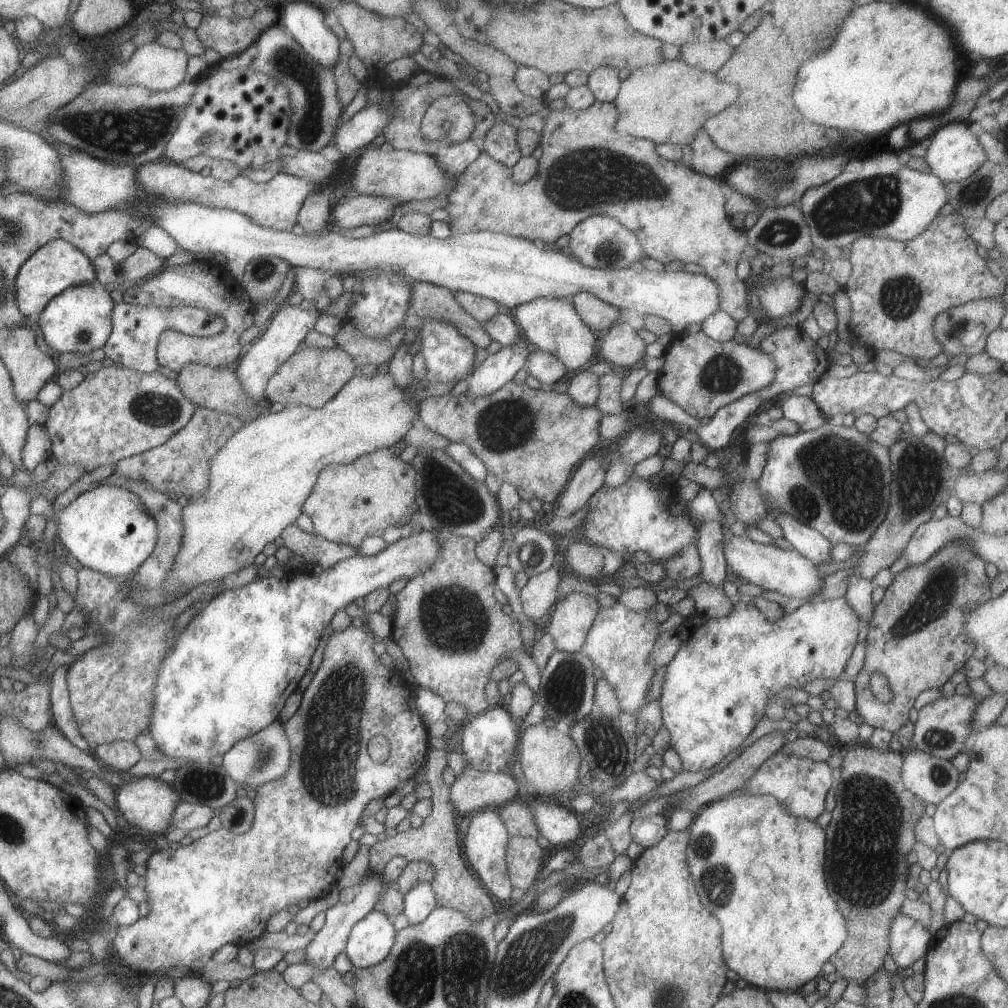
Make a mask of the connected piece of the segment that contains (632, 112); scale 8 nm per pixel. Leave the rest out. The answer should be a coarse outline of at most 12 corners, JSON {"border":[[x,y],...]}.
{"border":[[681,59],[626,72],[614,129],[690,145],[737,86]]}

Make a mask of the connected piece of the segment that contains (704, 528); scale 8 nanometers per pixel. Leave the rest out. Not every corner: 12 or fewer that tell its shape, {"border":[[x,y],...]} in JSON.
{"border":[[719,521],[697,526],[702,582],[715,587],[727,575]]}

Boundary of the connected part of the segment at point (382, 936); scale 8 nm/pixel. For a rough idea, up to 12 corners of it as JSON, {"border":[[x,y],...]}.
{"border":[[371,909],[353,924],[344,952],[352,967],[382,962],[395,933]]}

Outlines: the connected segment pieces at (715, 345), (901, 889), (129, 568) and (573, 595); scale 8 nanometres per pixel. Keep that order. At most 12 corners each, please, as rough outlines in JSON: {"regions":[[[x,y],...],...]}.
{"regions":[[[674,335],[659,394],[698,420],[774,377],[759,347]],[[843,750],[824,879],[846,920],[829,956],[881,970],[926,805],[903,752]],[[101,483],[57,513],[61,549],[129,577],[156,545],[141,499]],[[571,591],[549,614],[556,650],[576,653],[602,606]]]}

